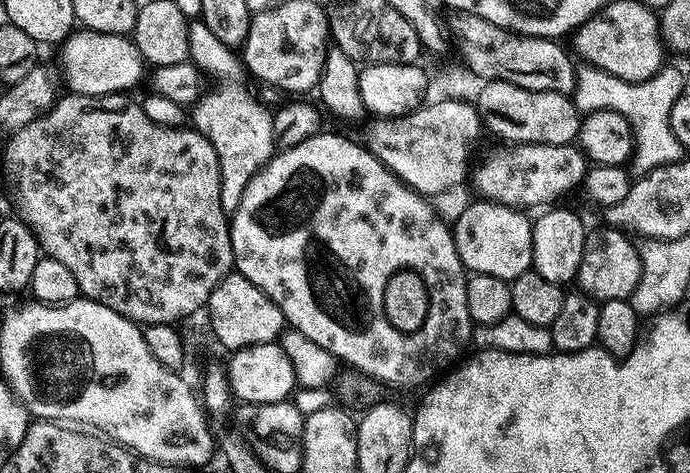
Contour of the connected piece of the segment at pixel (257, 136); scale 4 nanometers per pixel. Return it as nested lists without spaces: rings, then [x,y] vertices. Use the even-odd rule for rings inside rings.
[[[197,18],[188,25],[188,60],[195,64],[201,73],[210,75],[216,79],[216,85],[207,92],[201,91],[199,99],[190,112],[190,120],[194,125],[195,131],[201,132],[214,146],[214,154],[218,154],[218,166],[220,167],[220,193],[222,194],[222,206],[225,212],[231,214],[236,211],[238,202],[242,202],[242,194],[246,186],[254,179],[256,173],[272,159],[277,151],[278,145],[274,138],[274,122],[272,112],[267,108],[246,85],[240,80],[231,80],[236,68],[232,63],[237,63],[238,56],[232,53],[233,49],[222,42],[210,31],[210,26],[206,26],[203,20]]]

